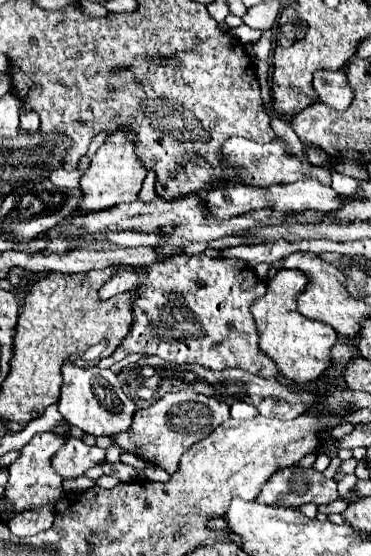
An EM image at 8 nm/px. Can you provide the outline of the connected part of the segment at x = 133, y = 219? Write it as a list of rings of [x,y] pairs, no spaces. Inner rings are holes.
[[[189,194],[189,196],[183,196],[179,200],[173,200],[173,202],[167,202],[167,200],[161,200],[159,196],[151,202],[151,204],[145,204],[141,200],[135,200],[131,204],[119,204],[115,208],[109,208],[109,210],[101,210],[101,212],[91,212],[87,216],[73,216],[73,218],[67,218],[63,222],[59,222],[55,228],[47,230],[43,234],[43,240],[47,244],[47,250],[43,252],[45,256],[47,254],[65,254],[67,250],[71,250],[73,246],[75,248],[83,248],[87,246],[85,242],[85,236],[95,236],[95,234],[103,234],[103,232],[109,232],[109,230],[135,230],[135,232],[155,232],[157,228],[165,226],[165,224],[171,224],[175,222],[177,224],[177,230],[173,234],[169,234],[167,240],[175,240],[175,238],[187,238],[187,240],[201,240],[201,242],[211,242],[211,240],[217,240],[217,238],[223,238],[223,236],[231,236],[239,230],[247,230],[247,228],[253,228],[253,226],[267,226],[267,224],[283,224],[285,218],[291,216],[289,212],[271,212],[267,208],[261,208],[261,210],[255,210],[255,212],[249,212],[249,214],[243,214],[243,216],[237,216],[233,220],[227,220],[227,222],[219,222],[219,220],[207,220],[205,214],[203,214],[203,204],[201,204],[201,196],[199,194]]]

